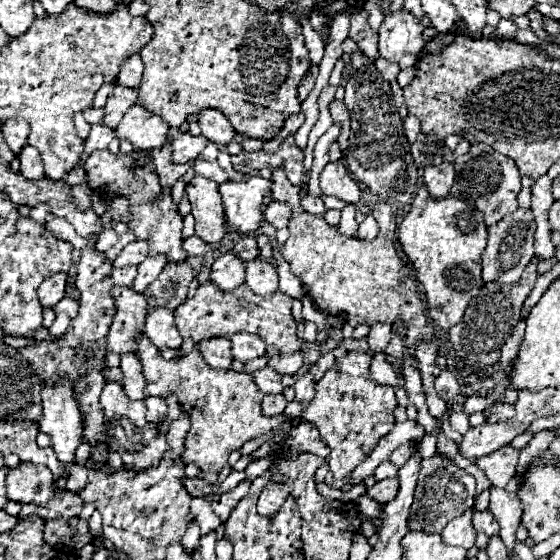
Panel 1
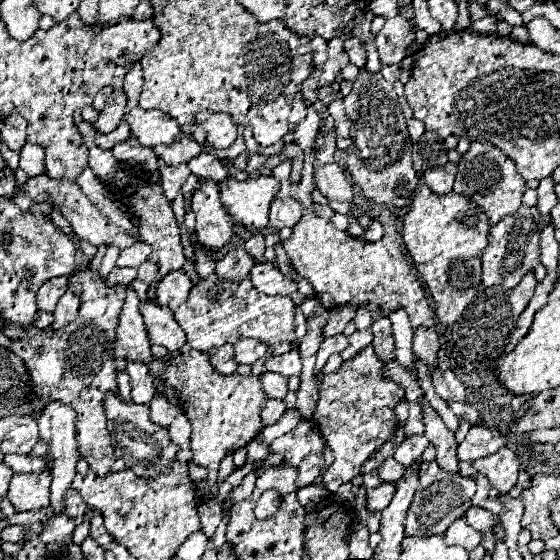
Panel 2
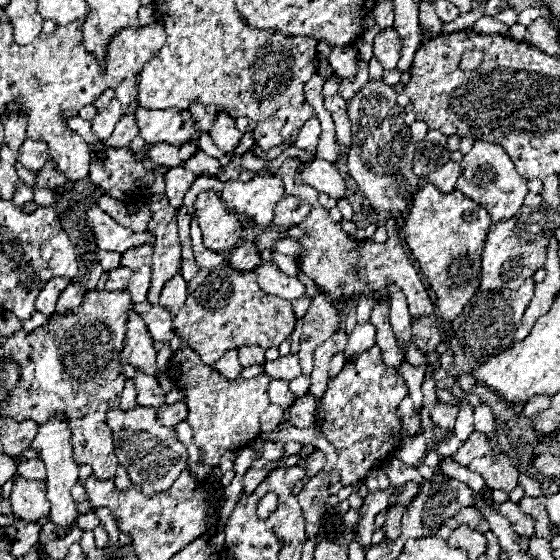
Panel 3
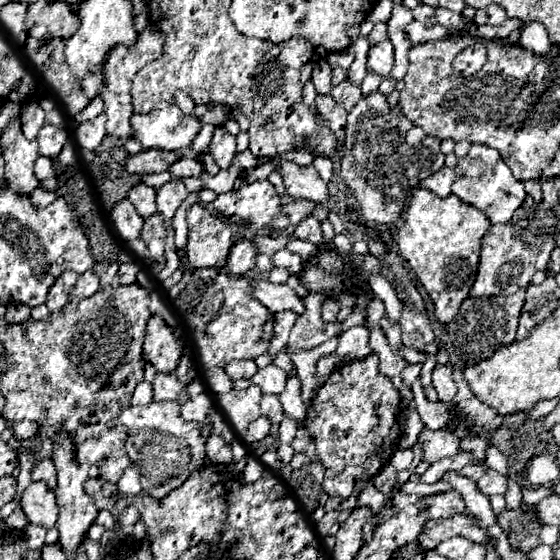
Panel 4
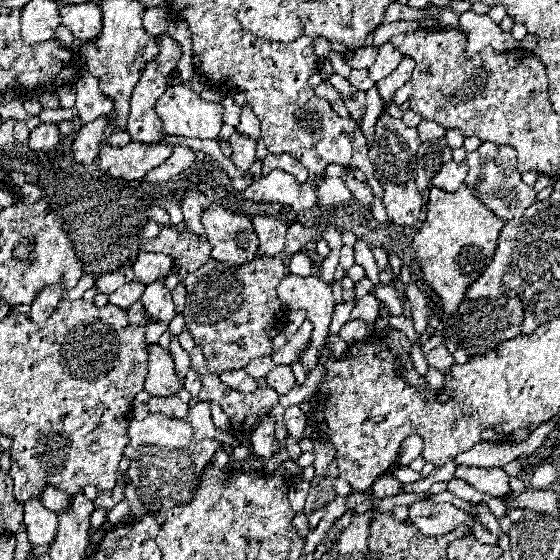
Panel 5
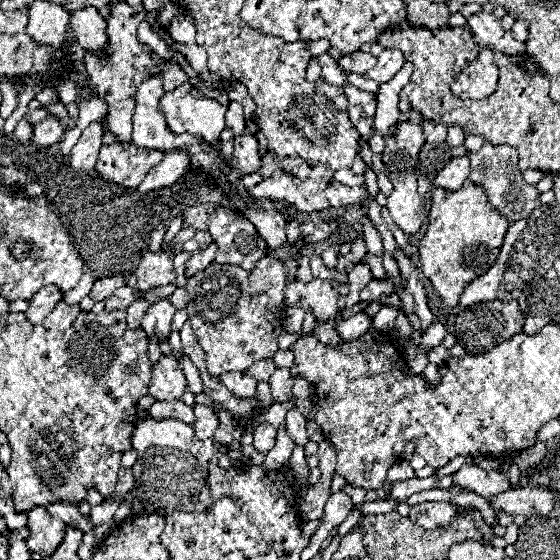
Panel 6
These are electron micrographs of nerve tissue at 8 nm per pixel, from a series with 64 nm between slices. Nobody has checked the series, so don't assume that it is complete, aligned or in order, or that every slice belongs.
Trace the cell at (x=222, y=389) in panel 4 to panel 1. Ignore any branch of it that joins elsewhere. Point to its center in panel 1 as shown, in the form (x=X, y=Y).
(x=217, y=353)

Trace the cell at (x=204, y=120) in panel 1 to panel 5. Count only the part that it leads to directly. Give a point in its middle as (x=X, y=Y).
(x=244, y=148)

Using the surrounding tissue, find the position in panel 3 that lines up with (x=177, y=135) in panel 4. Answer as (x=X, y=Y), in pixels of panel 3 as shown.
(x=187, y=129)

